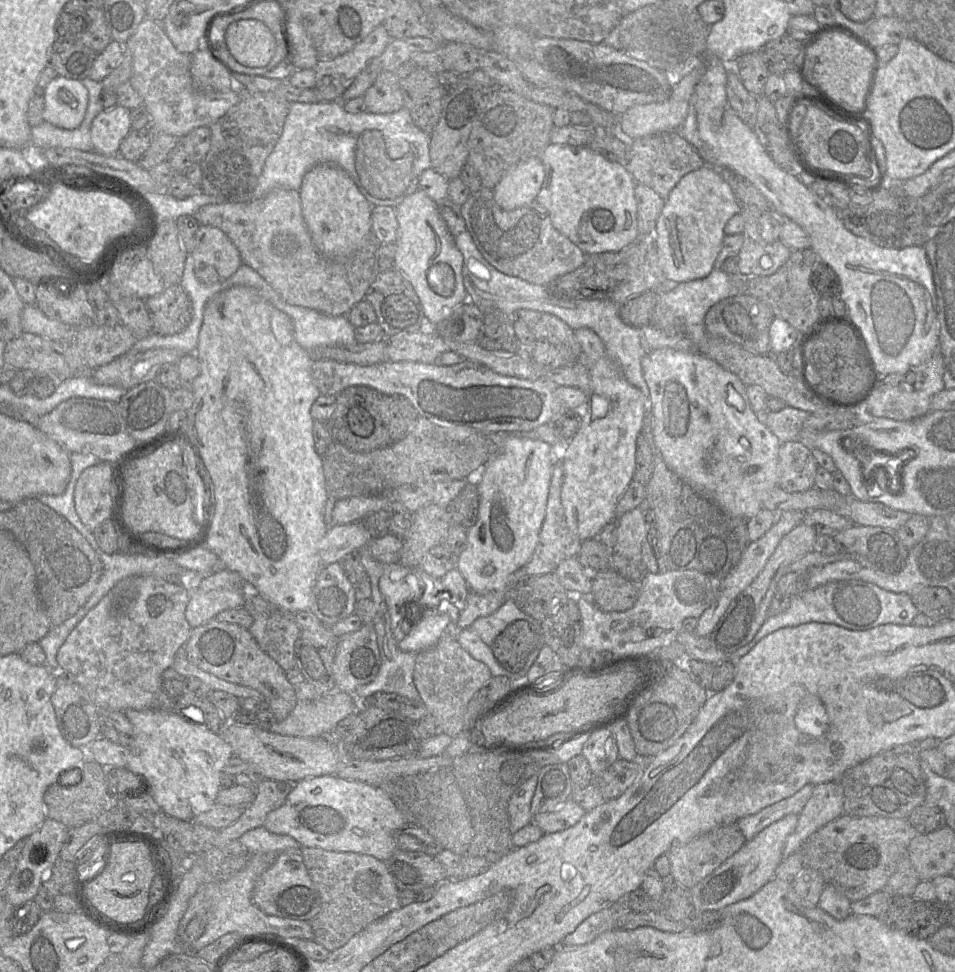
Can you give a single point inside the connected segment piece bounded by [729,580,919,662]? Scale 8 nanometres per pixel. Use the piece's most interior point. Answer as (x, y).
(853, 604)

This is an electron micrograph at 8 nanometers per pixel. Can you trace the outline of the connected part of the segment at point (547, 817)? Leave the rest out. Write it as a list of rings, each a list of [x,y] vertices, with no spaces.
[[[570,798],[554,811],[535,815],[532,822],[535,823],[544,834],[555,833],[574,826],[586,812],[587,811]]]

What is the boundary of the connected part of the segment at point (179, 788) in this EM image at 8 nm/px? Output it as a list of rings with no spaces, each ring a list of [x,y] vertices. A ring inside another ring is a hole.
[[[174,706],[173,710],[126,709],[124,713],[133,725],[126,767],[144,778],[147,792],[161,811],[183,821],[192,821],[210,810],[217,803],[223,768],[234,755],[230,744],[220,733],[176,714]]]

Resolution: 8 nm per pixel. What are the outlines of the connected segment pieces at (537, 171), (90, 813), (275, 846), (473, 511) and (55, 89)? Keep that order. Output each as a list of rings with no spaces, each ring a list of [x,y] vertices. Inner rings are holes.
[[[530,157],[510,169],[493,188],[494,200],[504,210],[532,203],[541,190],[545,170],[541,158]]]
[[[87,755],[87,759],[83,762],[80,767],[70,767],[70,768],[80,768],[82,769],[82,780],[75,785],[71,786],[63,786],[58,783],[54,783],[47,787],[44,795],[43,801],[46,805],[46,815],[47,818],[51,818],[58,822],[61,822],[68,828],[73,828],[77,826],[81,826],[86,822],[96,820],[99,814],[109,805],[110,797],[108,793],[108,787],[106,782],[106,772],[107,768],[97,763],[93,759],[89,758]]]
[[[260,826],[244,833],[239,841],[249,853],[276,852],[300,849],[302,846],[291,836],[275,834]]]
[[[466,483],[460,493],[445,508],[451,527],[468,531],[478,518],[479,491],[475,483]]]
[[[57,76],[44,93],[43,121],[68,130],[81,125],[88,106],[88,91],[81,80]]]

